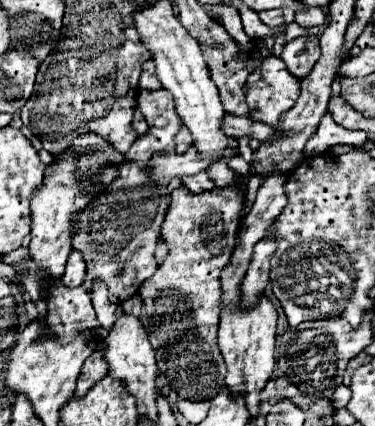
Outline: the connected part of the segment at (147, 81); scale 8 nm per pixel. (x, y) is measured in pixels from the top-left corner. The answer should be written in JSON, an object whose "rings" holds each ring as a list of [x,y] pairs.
{"rings":[[[144,70],[140,76],[140,88],[148,88],[148,90],[156,90],[160,88],[160,82],[154,74],[154,70]]]}

